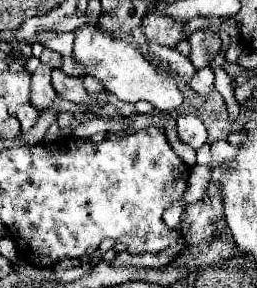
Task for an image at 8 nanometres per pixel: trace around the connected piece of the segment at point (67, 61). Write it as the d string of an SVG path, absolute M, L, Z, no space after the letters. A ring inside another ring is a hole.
M63 55L63 63L59 69L71 77L85 77L87 75L85 69L81 69L81 65L77 65L75 57L67 57L67 55Z

